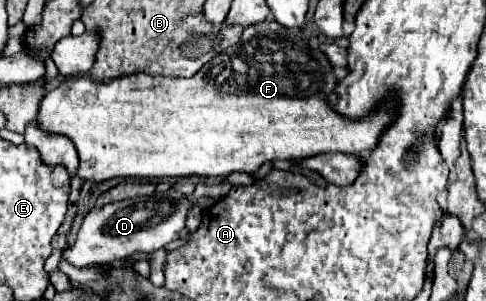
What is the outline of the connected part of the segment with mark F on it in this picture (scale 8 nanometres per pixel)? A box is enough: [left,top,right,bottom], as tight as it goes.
[37,20,393,182]

